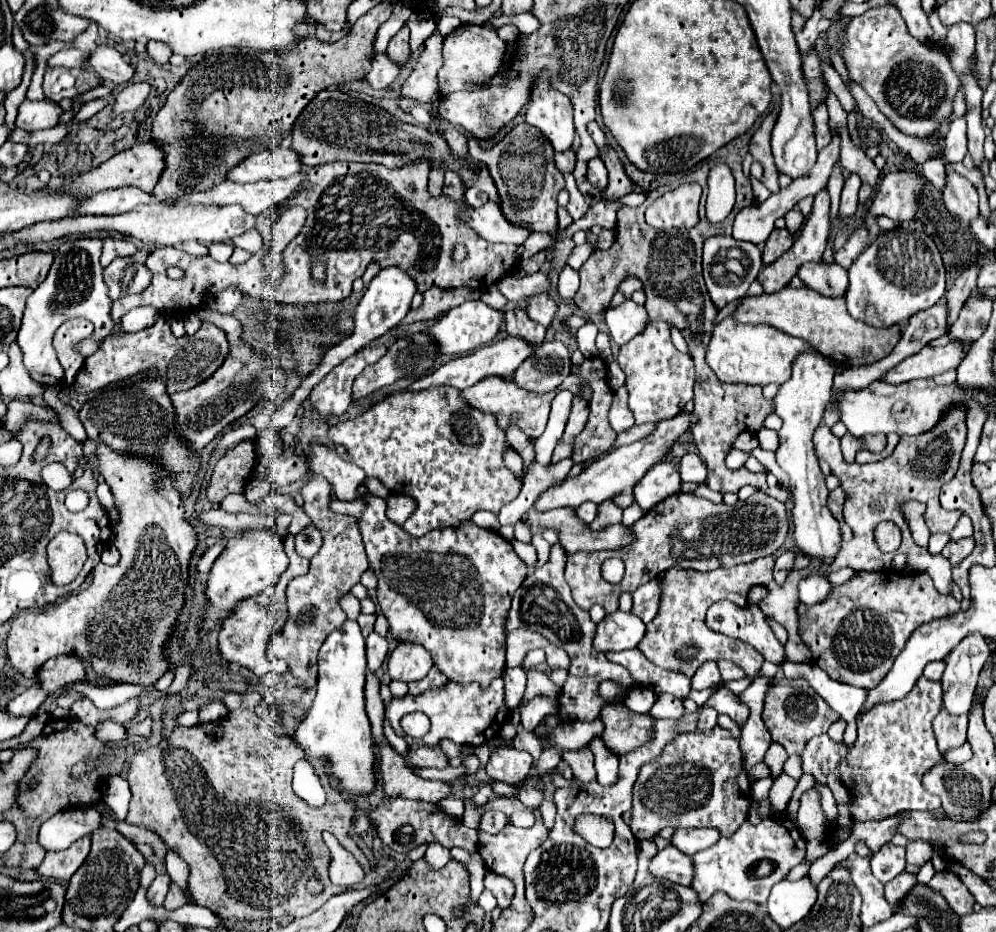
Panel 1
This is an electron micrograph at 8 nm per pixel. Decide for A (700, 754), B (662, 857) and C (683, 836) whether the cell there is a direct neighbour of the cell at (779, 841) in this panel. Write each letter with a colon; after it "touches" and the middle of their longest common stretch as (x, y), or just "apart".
A: touches (735, 832)
B: touches (691, 870)
C: touches (705, 848)

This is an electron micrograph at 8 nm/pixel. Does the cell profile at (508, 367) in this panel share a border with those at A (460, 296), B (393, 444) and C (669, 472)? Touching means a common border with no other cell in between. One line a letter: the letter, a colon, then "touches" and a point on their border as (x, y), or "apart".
A: apart
B: touches (432, 387)
C: apart

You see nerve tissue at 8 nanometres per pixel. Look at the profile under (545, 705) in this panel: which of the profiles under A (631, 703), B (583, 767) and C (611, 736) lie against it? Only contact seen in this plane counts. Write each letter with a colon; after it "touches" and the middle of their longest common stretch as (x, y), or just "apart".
A: apart
B: apart
C: apart

